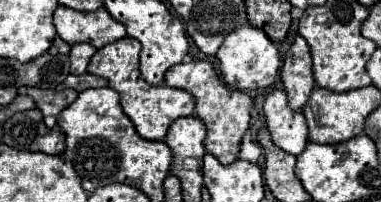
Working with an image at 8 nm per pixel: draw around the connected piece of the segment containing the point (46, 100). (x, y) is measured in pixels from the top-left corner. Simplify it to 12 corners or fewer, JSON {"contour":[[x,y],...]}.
{"contour":[[22,87],[44,115],[46,127],[56,125],[58,113],[76,99],[74,89]]}

